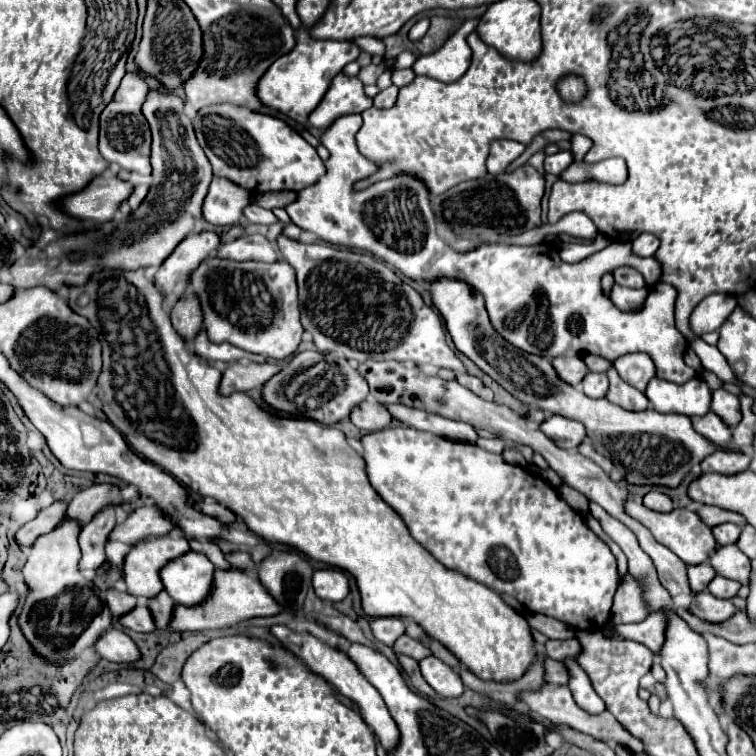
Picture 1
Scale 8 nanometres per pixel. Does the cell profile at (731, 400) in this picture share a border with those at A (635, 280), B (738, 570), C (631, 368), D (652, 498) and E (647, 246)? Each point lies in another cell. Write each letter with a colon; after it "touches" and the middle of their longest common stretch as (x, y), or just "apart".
A: apart
B: apart
C: apart
D: apart
E: apart

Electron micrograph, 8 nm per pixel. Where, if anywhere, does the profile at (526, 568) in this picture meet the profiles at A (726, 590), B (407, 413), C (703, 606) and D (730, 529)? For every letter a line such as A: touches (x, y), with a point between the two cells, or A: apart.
A: apart
B: touches (436, 434)
C: apart
D: apart

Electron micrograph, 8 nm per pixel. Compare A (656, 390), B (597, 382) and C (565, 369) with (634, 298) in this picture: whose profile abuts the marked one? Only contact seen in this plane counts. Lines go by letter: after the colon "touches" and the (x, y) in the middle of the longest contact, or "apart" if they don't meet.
A: apart
B: apart
C: apart

